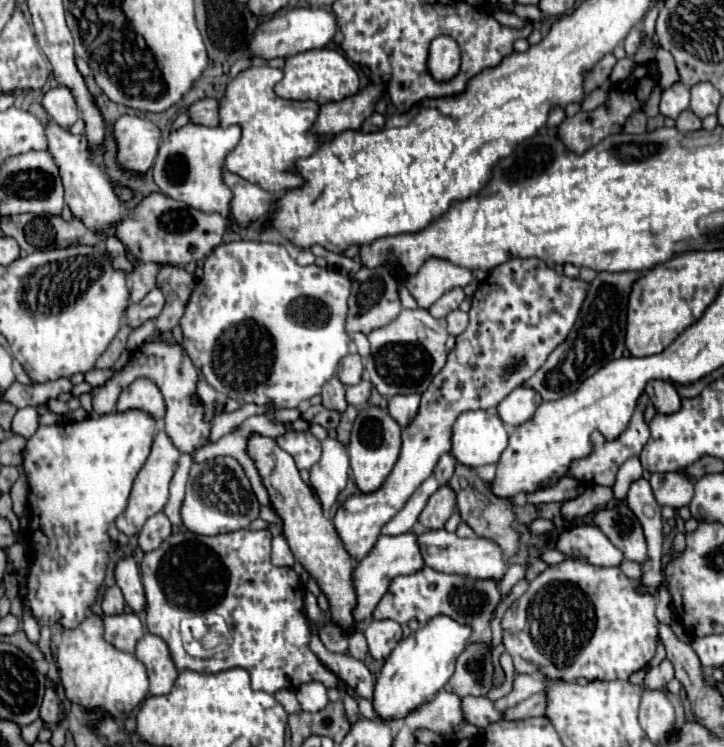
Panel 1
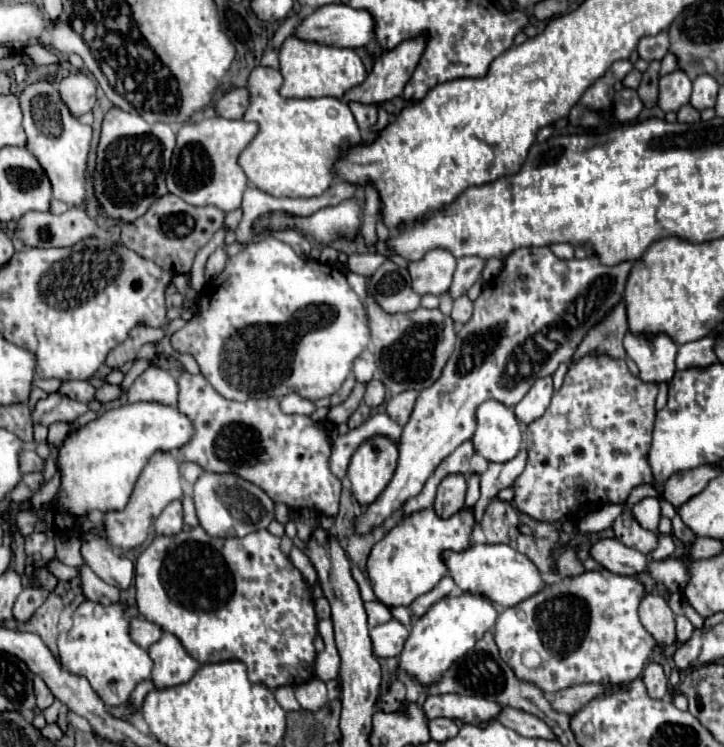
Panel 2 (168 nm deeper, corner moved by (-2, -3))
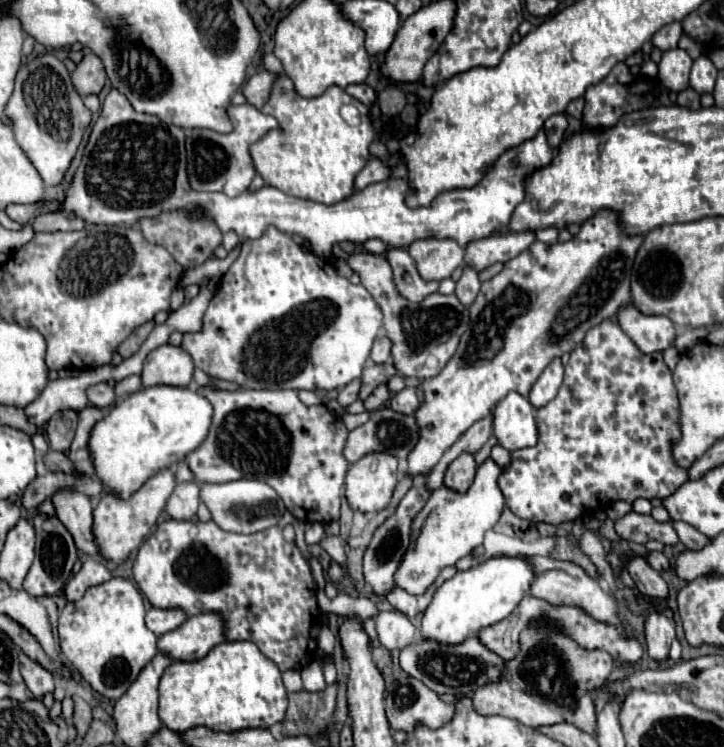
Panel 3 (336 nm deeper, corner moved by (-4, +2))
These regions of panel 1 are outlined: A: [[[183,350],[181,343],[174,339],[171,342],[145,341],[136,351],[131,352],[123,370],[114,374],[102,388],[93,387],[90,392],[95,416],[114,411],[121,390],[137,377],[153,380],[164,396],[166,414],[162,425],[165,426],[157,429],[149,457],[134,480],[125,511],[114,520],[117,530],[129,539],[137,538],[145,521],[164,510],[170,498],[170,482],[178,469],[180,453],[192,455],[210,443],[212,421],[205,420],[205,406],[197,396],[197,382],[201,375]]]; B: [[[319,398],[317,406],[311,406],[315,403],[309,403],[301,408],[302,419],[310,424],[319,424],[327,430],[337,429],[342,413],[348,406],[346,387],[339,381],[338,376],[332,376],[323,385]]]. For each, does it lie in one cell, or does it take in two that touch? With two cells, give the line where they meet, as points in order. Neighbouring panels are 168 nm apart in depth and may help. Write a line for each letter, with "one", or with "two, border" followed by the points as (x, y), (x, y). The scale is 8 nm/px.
A: two, border (162, 428), (171, 443), (180, 452)
B: two, border (320, 401), (326, 407), (341, 413)

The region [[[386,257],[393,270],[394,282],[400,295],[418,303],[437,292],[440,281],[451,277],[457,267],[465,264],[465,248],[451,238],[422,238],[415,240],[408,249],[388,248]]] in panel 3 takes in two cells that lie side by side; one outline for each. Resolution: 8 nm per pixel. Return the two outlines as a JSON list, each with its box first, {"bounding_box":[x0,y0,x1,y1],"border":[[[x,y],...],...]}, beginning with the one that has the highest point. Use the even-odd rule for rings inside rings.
[{"bounding_box":[408,238,465,282],"border":[[[422,238],[408,246],[421,278],[440,282],[464,265],[465,248],[451,238]]]},{"bounding_box":[386,247,440,303],"border":[[[390,247],[386,257],[393,270],[397,289],[405,299],[418,303],[438,291],[440,282],[421,278],[416,262],[410,256],[408,249]]]}]

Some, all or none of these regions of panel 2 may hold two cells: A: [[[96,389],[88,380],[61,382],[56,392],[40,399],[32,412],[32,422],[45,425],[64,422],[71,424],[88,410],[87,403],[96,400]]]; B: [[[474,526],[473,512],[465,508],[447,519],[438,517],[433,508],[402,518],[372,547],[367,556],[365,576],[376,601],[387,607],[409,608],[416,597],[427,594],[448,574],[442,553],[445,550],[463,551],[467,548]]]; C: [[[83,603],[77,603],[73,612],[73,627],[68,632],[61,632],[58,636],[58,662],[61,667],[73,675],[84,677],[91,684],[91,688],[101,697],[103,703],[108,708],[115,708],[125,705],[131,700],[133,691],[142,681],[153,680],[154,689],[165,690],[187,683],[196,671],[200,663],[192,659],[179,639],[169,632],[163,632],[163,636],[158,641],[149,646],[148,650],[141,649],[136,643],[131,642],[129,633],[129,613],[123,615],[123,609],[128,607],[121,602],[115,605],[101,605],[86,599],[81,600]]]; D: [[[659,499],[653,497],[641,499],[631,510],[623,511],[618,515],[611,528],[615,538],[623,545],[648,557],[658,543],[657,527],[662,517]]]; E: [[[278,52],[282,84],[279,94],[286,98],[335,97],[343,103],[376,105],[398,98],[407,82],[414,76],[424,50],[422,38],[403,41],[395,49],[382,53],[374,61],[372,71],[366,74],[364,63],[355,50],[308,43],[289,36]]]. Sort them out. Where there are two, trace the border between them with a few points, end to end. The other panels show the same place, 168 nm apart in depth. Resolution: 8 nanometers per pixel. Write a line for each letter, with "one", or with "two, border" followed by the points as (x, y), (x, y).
A: two, border (55, 392), (65, 394), (72, 399), (78, 399), (86, 404)
B: one
C: two, border (148, 650), (147, 654), (152, 660), (153, 666), (150, 679)
D: two, border (630, 510), (634, 519), (641, 526), (656, 533)
E: two, border (366, 74), (364, 79), (357, 86), (353, 86), (348, 90), (340, 100)

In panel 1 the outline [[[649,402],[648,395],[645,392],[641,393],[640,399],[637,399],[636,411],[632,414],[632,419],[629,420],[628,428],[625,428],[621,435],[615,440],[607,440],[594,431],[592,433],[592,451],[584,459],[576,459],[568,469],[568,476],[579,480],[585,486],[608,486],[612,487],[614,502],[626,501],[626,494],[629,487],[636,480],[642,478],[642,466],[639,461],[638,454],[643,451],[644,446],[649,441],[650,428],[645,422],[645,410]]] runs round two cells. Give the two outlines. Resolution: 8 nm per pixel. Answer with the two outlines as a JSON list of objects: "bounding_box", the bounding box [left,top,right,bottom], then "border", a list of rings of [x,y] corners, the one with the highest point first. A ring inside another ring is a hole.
[{"bounding_box":[568,392,650,487],"border":[[[645,392],[641,393],[640,399],[637,399],[636,411],[632,414],[632,419],[629,420],[628,428],[625,428],[621,435],[615,440],[607,440],[594,431],[592,433],[592,451],[584,459],[576,459],[568,469],[568,476],[579,480],[585,486],[608,486],[613,487],[617,477],[617,472],[620,466],[631,458],[632,456],[638,456],[643,451],[644,446],[649,441],[650,428],[647,422],[645,422],[645,410],[649,402],[648,395]]]},{"bounding_box":[612,456,642,502],"border":[[[632,456],[620,466],[615,485],[612,487],[614,502],[626,501],[629,487],[642,478],[642,466],[638,456]]]}]

